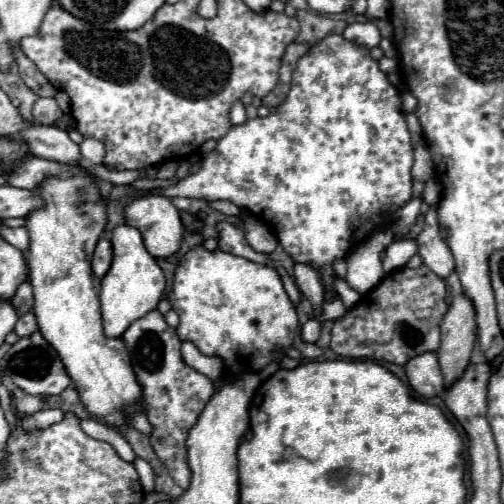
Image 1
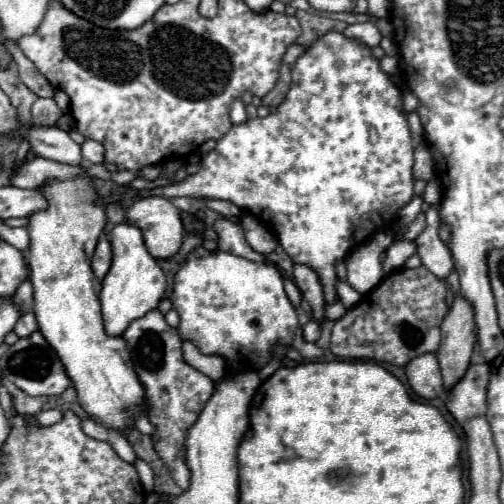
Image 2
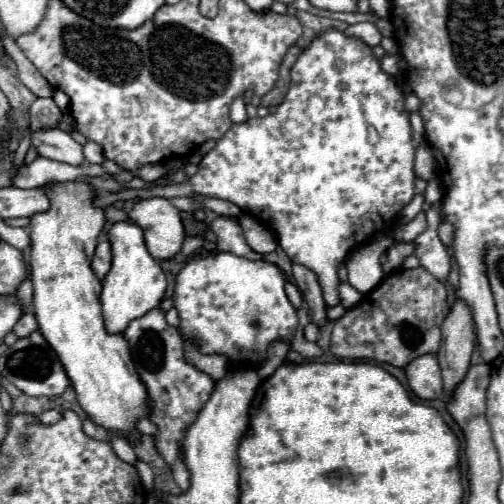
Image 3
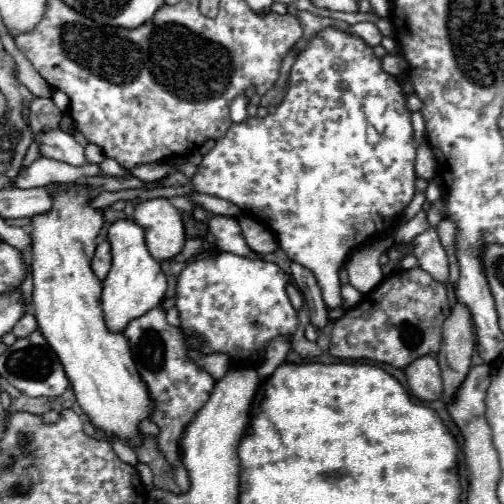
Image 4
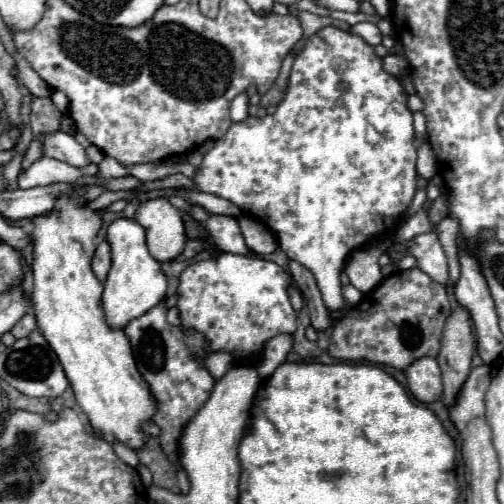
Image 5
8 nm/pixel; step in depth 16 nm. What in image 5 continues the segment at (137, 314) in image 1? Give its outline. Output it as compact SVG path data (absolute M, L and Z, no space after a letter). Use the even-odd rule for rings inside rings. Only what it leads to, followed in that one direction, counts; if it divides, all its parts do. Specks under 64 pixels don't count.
M118 218L108 226L108 242L112 246L112 268L104 280L102 308L112 330L124 328L128 320L142 316L154 308L166 294L166 276L160 262L154 260L146 248L144 228L132 218Z

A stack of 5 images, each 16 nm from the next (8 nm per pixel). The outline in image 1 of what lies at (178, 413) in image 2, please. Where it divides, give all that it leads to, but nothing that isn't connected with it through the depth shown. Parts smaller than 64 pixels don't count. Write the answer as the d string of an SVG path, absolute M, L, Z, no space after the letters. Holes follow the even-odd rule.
M152 310L144 318L132 322L130 328L122 334L122 342L126 344L126 350L130 354L136 380L142 386L140 408L152 424L150 444L156 456L168 468L174 482L186 490L190 484L186 438L190 428L196 424L200 412L204 410L206 402L212 398L214 384L210 378L184 364L180 356L182 342L176 330L166 324L164 316L158 310Z

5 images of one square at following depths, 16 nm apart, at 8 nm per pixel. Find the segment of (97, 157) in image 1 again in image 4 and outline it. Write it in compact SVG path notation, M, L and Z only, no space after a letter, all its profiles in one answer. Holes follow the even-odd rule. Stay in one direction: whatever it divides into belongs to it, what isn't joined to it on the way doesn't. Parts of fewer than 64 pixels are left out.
M88 142L88 144L84 146L84 154L86 154L86 160L92 162L92 164L100 164L100 162L104 160L102 148L100 148L98 144L92 144L92 142Z

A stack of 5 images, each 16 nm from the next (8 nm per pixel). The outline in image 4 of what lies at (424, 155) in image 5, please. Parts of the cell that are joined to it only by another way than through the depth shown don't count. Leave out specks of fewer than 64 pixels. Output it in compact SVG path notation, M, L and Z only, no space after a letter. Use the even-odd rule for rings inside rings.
M420 144L416 150L416 176L432 180L436 176L436 158L428 144Z

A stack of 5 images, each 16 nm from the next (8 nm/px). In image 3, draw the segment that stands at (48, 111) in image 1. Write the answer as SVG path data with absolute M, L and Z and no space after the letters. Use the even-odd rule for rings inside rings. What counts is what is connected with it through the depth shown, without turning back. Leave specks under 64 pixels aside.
M38 98L30 108L30 126L38 128L54 128L60 120L62 112L52 98Z

